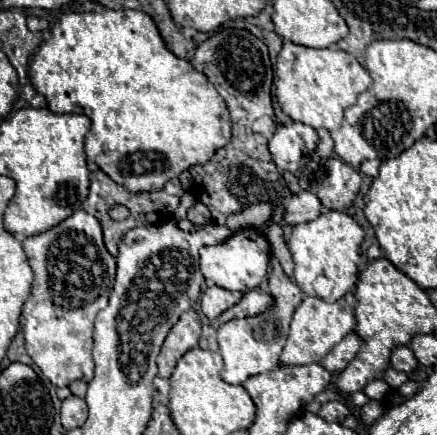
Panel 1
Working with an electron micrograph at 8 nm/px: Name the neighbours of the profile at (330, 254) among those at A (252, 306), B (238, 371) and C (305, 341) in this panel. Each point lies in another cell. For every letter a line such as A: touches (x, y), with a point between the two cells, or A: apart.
A: apart
B: touches (298, 286)
C: touches (324, 299)

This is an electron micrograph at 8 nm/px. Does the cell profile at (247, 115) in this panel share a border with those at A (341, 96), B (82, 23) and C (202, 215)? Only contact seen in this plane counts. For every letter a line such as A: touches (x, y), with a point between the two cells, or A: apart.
A: touches (273, 74)
B: touches (227, 109)
C: touches (207, 207)

